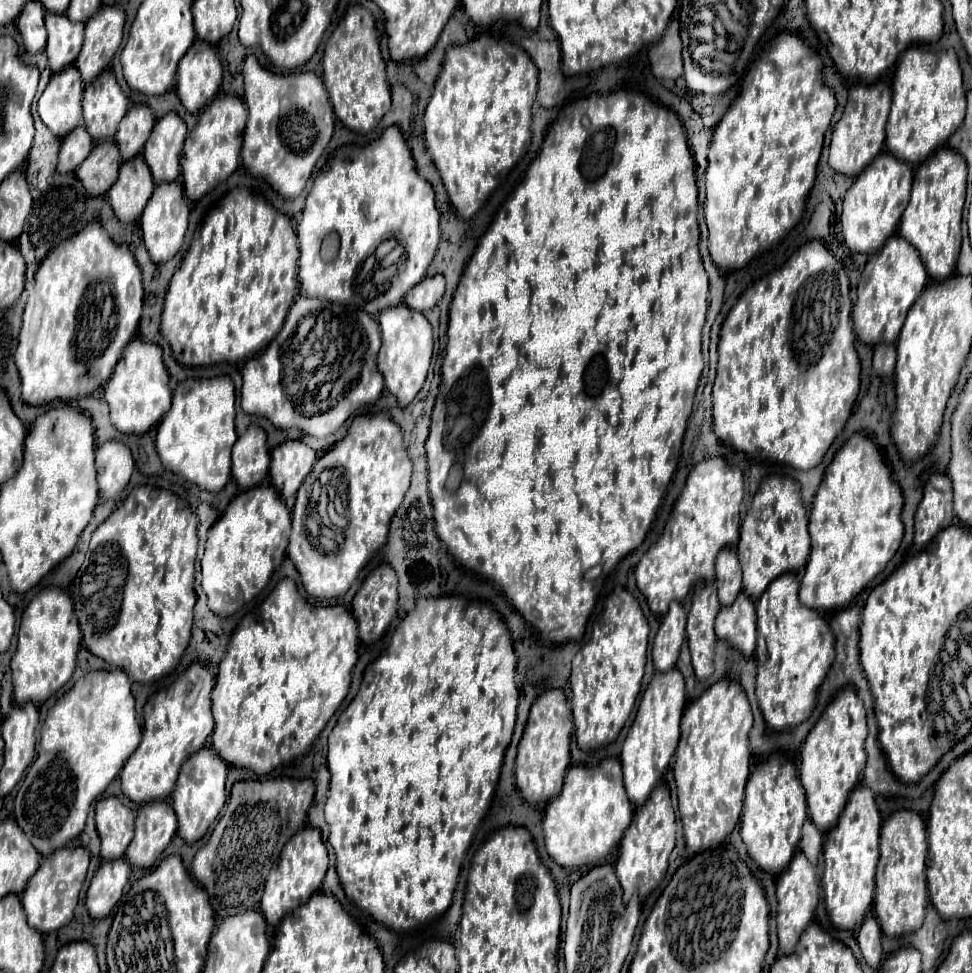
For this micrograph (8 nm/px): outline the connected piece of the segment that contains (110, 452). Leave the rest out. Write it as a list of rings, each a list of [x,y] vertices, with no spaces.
[[[108,442],[100,446],[96,450],[96,470],[100,502],[114,500],[126,488],[134,470],[130,450],[122,442]]]

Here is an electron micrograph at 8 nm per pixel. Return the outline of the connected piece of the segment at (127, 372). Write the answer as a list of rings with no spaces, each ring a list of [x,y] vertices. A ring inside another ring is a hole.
[[[132,340],[130,346],[126,346],[110,382],[104,388],[104,398],[110,406],[110,420],[116,430],[122,434],[146,434],[154,424],[158,424],[170,408],[172,390],[168,382],[170,378],[162,364],[160,346]]]

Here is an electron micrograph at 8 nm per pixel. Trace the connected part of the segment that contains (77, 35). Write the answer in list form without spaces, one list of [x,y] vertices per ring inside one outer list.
[[[46,12],[46,30],[48,42],[44,52],[48,56],[50,70],[56,74],[58,70],[64,70],[76,62],[84,42],[84,24],[72,22],[64,14]]]

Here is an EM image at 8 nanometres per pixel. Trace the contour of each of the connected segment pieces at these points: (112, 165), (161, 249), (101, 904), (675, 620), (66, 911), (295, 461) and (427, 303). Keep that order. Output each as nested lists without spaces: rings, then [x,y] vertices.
[[[102,142],[100,146],[96,144],[90,156],[80,164],[76,176],[82,180],[88,194],[94,194],[94,198],[104,196],[110,190],[110,186],[116,182],[120,164],[122,160],[118,156],[116,144]]]
[[[178,182],[172,184],[158,184],[154,188],[154,194],[150,198],[150,202],[144,208],[144,214],[140,218],[140,226],[144,232],[144,246],[152,258],[154,264],[162,264],[170,258],[176,256],[176,252],[182,248],[184,244],[184,236],[188,230],[188,200],[182,192],[182,186]]]
[[[104,860],[86,892],[86,910],[92,918],[106,918],[122,898],[130,866],[124,860]]]
[[[672,602],[668,614],[662,618],[660,630],[652,646],[652,658],[658,672],[668,672],[676,666],[684,636],[686,636],[686,612],[680,602]]]
[[[86,848],[56,850],[50,858],[42,858],[38,872],[30,878],[26,890],[20,894],[22,908],[28,916],[28,924],[34,930],[48,934],[66,926],[72,920],[78,904],[78,894],[86,878],[88,862],[90,862],[90,852]]]
[[[290,440],[272,450],[270,480],[284,500],[296,496],[302,480],[312,470],[314,462],[316,452],[300,440]]]
[[[436,274],[432,278],[424,278],[422,282],[418,282],[406,296],[404,296],[404,304],[410,306],[412,310],[418,310],[418,312],[426,312],[430,308],[434,308],[440,298],[444,296],[444,276],[442,274]]]

